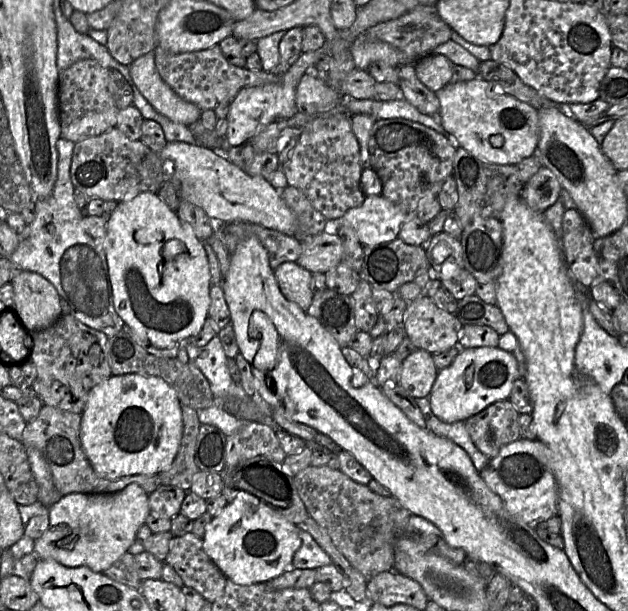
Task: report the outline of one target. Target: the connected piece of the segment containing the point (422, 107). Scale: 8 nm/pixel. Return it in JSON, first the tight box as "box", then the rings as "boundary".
{"box":[397,64,439,117],"boundary":[[[404,64],[398,66],[397,69],[399,74],[398,86],[403,93],[403,99],[408,101],[419,112],[438,117],[439,99],[435,92],[418,80],[414,65]]]}

